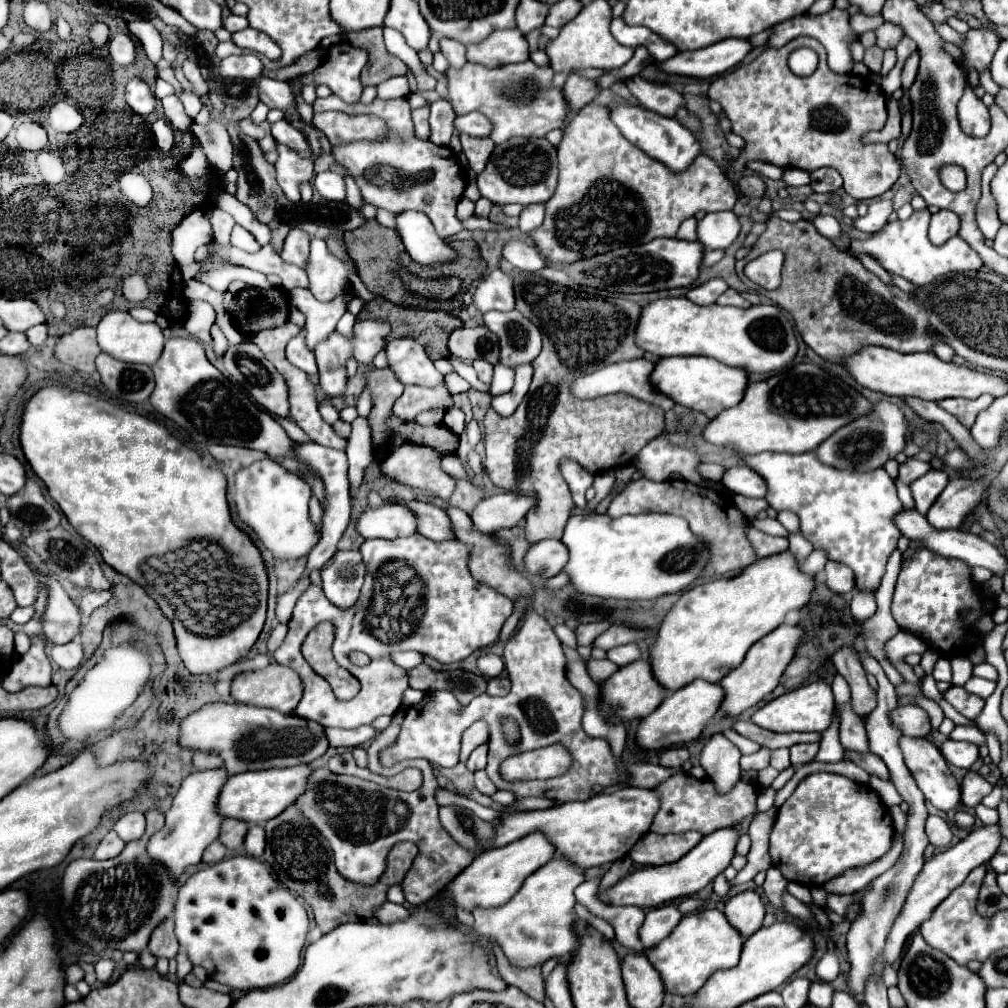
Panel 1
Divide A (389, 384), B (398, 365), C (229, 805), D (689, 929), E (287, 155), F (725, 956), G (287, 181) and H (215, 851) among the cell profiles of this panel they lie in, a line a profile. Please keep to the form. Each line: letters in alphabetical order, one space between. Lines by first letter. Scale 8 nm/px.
A
B
C
D F
E G
H

